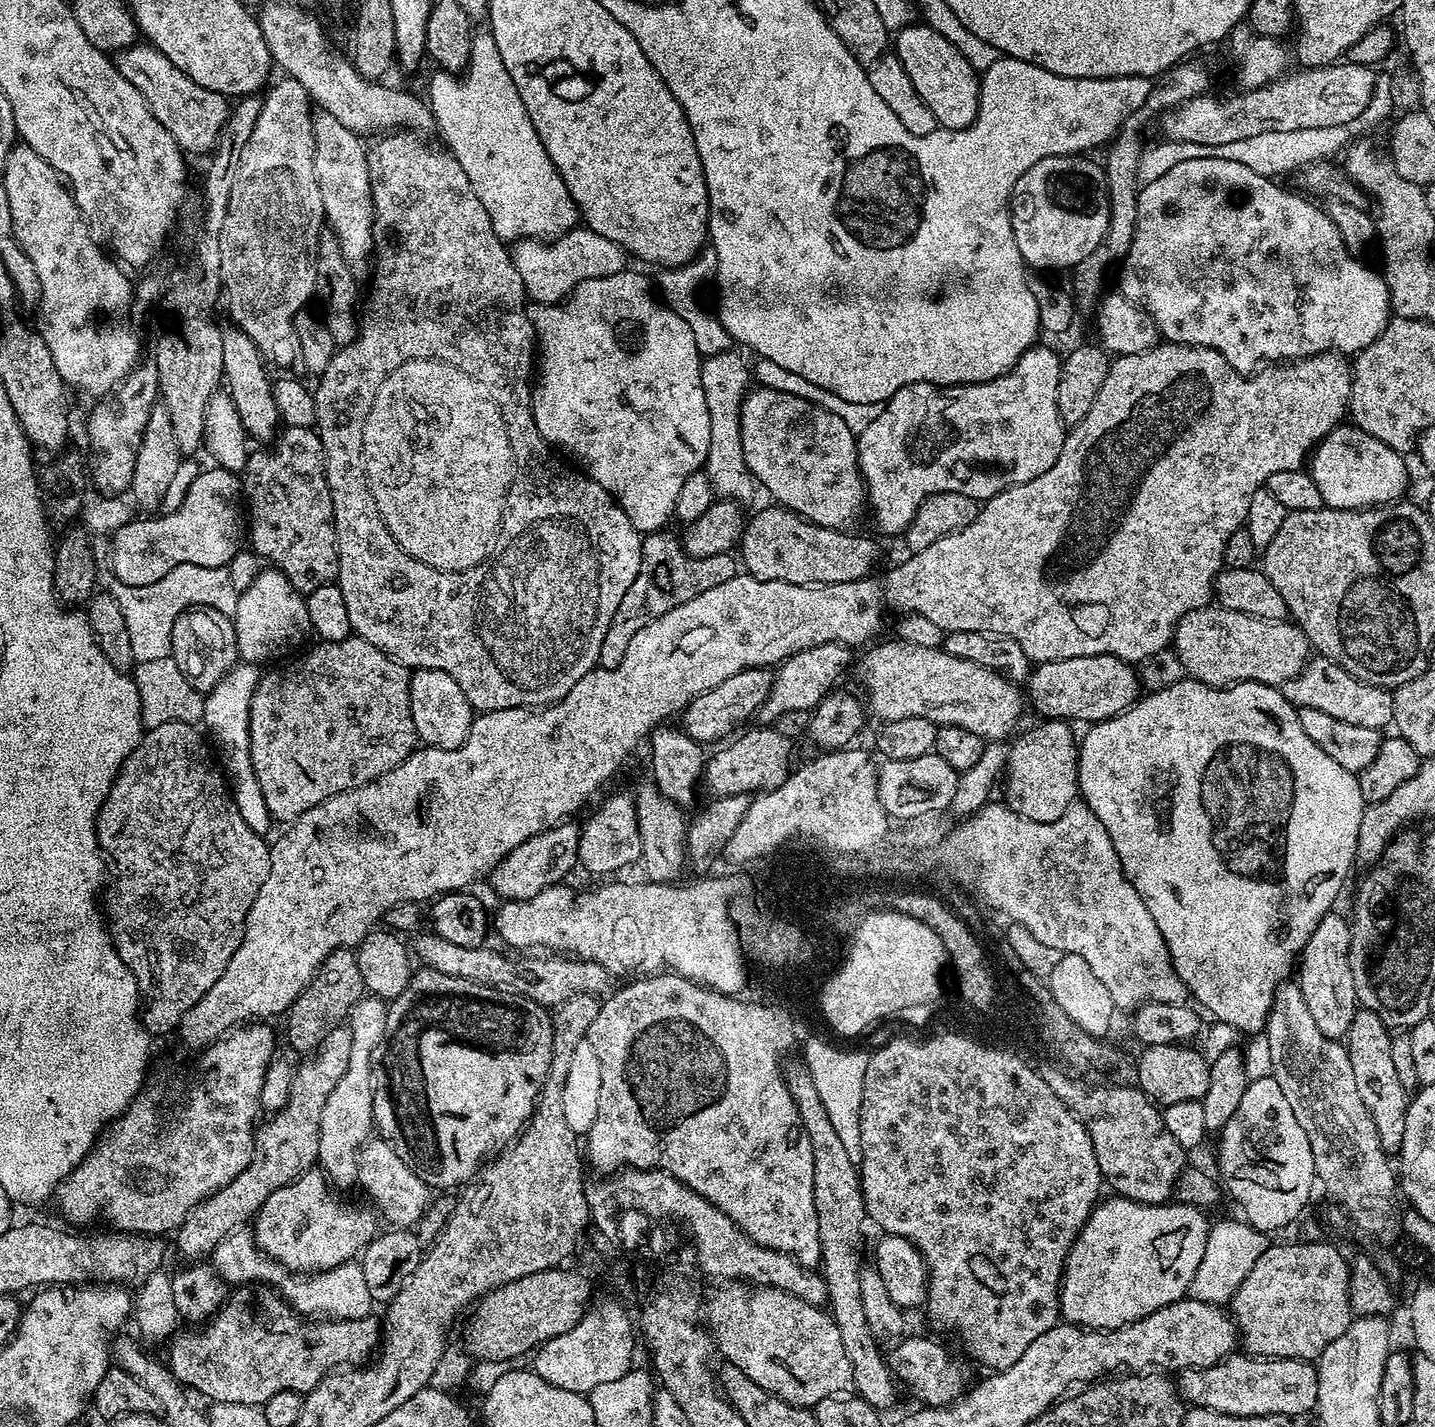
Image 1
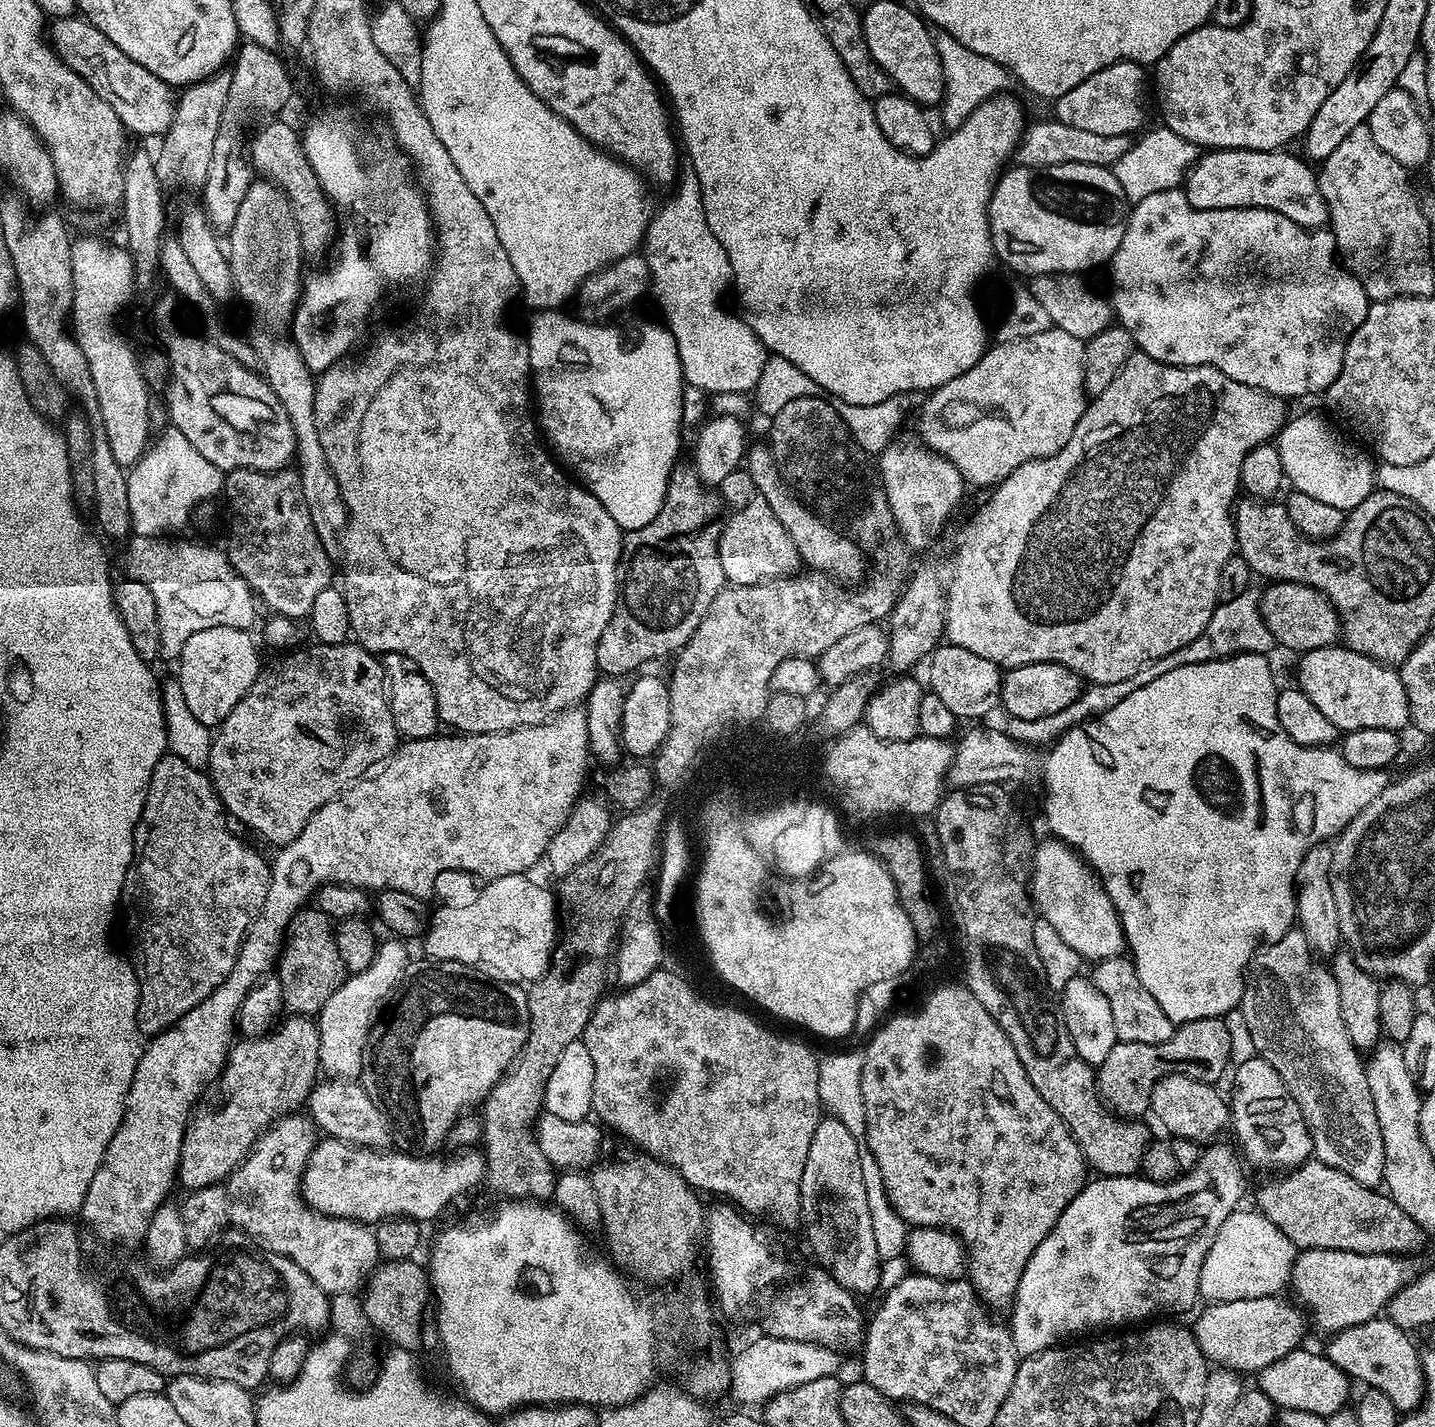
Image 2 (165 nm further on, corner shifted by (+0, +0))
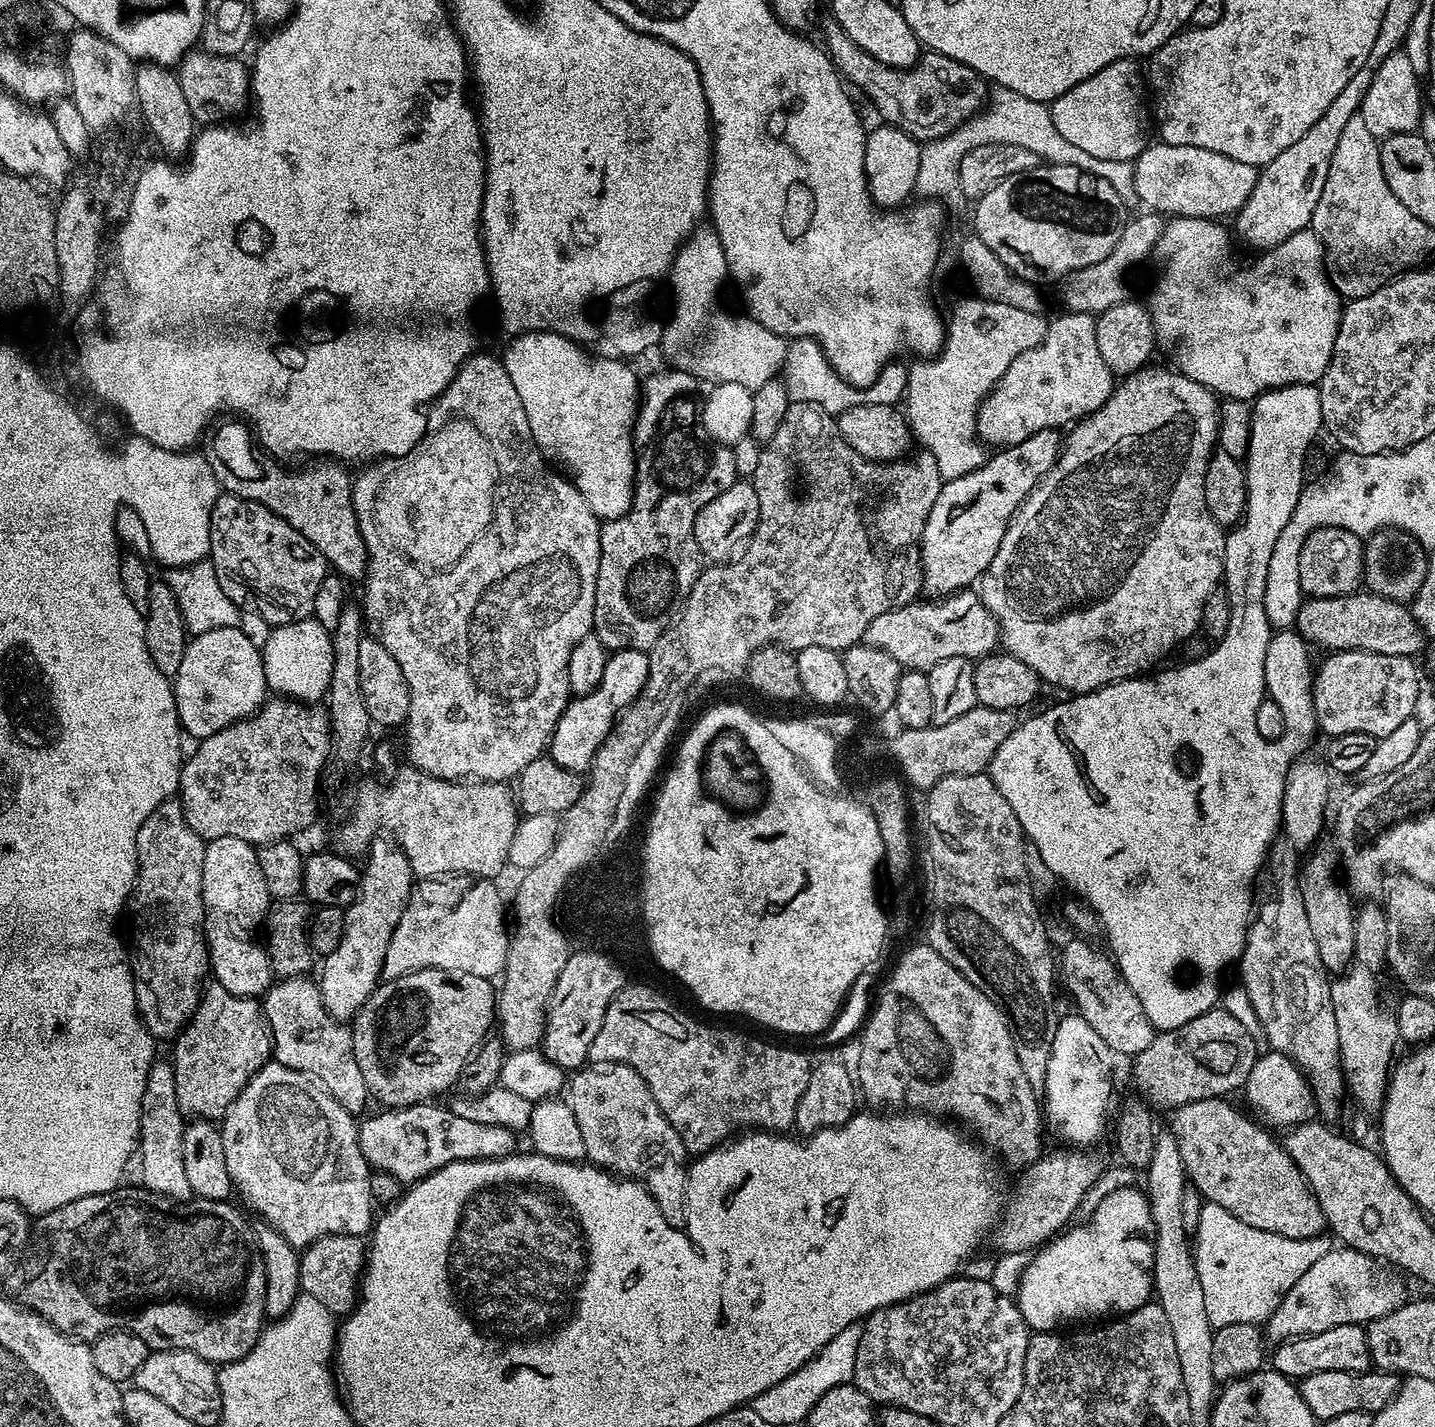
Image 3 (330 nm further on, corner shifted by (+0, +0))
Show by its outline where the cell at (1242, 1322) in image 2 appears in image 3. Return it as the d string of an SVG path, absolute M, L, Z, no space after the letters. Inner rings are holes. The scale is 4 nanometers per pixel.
M1333 1246L1329 1252L1322 1254L1298 1282L1282 1298L1282 1302L1270 1314L1266 1322L1266 1336L1269 1341L1283 1342L1296 1340L1300 1336L1310 1334L1322 1334L1322 1330L1334 1330L1334 1326L1346 1326L1347 1324L1358 1324L1367 1326L1372 1321L1398 1310L1409 1299L1410 1293L1404 1289L1402 1281L1388 1276L1383 1280L1380 1277L1377 1261L1367 1256L1364 1252L1356 1252L1347 1246Z

